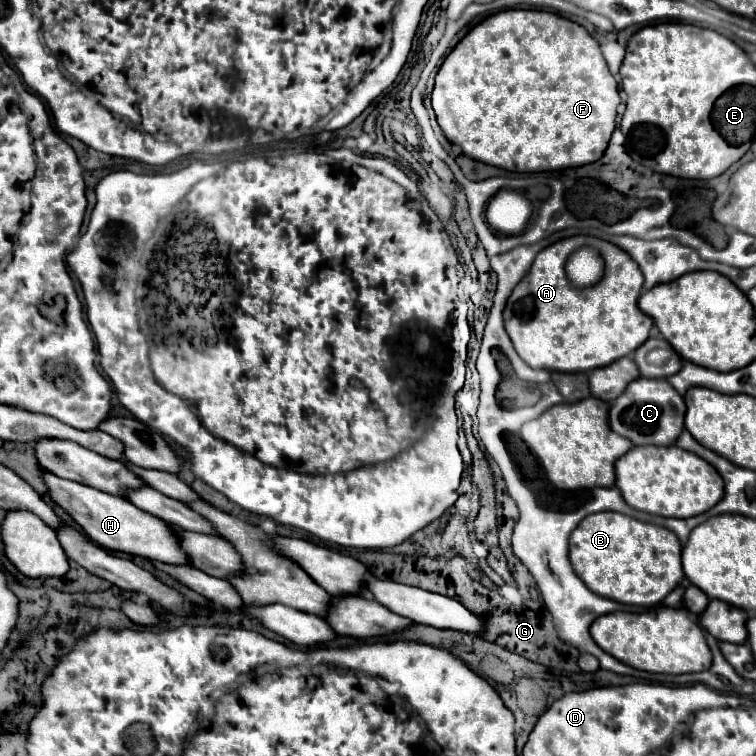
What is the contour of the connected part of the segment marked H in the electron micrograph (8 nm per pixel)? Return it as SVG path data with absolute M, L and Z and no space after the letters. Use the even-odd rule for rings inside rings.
M43 472L41 478L47 486L49 498L57 506L61 506L83 528L83 532L99 546L135 554L135 556L143 556L143 558L161 556L159 562L167 562L167 564L187 564L187 558L185 558L183 550L179 548L177 536L171 532L169 524L165 524L163 520L135 508L131 502L127 502L121 496L99 492L91 486L83 486L73 480L57 478L51 472Z

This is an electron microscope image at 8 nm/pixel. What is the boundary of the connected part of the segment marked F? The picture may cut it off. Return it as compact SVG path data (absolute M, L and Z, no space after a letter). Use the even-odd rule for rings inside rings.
M505 10L505 12L507 14L497 12L489 18L485 18L475 28L471 28L467 32L467 36L443 60L443 64L435 76L435 88L431 94L433 110L435 110L437 122L445 134L445 138L451 144L457 144L465 156L491 164L491 166L497 166L497 168L503 168L503 170L509 170L509 172L555 172L555 170L577 168L577 166L597 162L609 146L611 134L615 130L615 120L617 120L617 104L621 102L619 92L617 92L617 80L613 78L613 74L607 68L607 62L599 50L597 40L593 40L589 36L589 32L583 26L579 26L577 22L561 18L559 14L553 14L553 12L543 12L543 10Z

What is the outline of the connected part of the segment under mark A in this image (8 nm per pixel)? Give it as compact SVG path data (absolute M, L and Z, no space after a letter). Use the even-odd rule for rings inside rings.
M571 236L543 248L529 274L515 286L507 300L505 330L517 354L531 368L557 372L585 372L607 366L635 352L649 336L653 320L637 306L643 288L643 274L635 260L619 246L595 236ZM579 246L593 246L603 254L603 280L585 290L573 288L563 272L563 262Z

